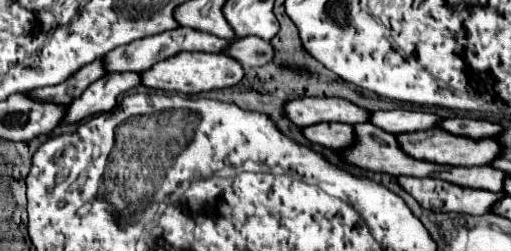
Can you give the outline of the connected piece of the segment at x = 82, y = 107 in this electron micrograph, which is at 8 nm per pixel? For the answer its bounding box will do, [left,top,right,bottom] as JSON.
[61,74,141,124]

